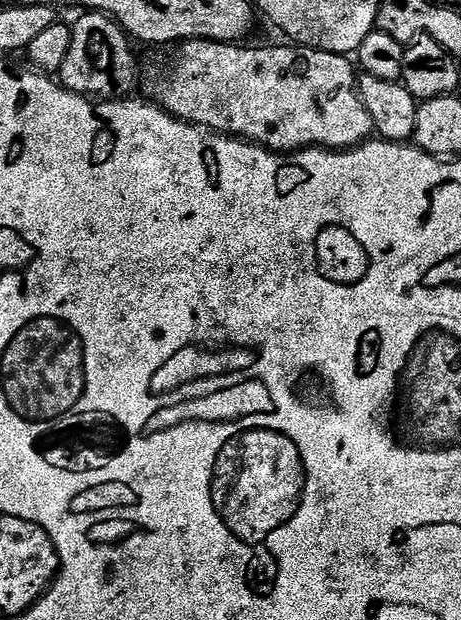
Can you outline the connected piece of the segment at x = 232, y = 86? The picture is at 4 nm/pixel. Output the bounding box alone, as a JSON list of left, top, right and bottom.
[149,39,374,153]

